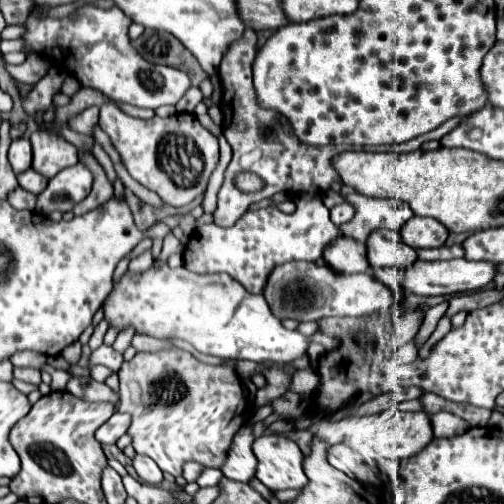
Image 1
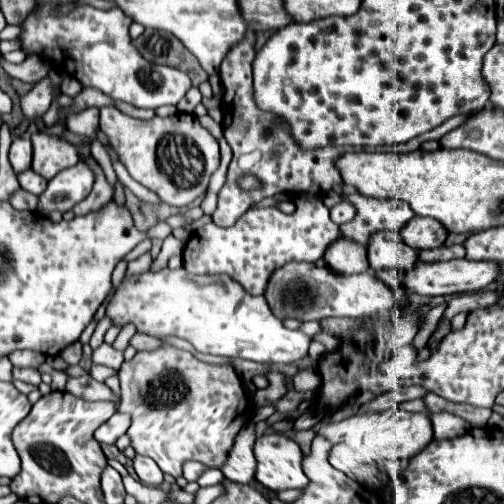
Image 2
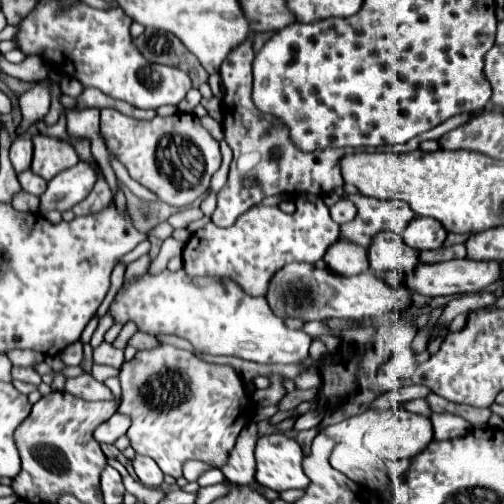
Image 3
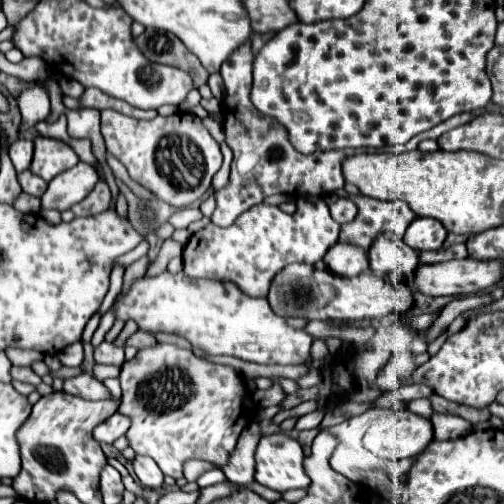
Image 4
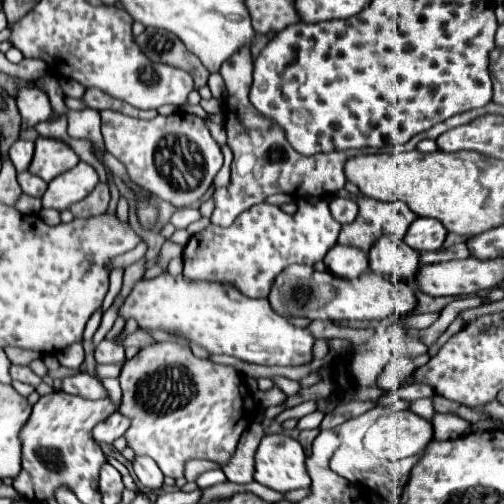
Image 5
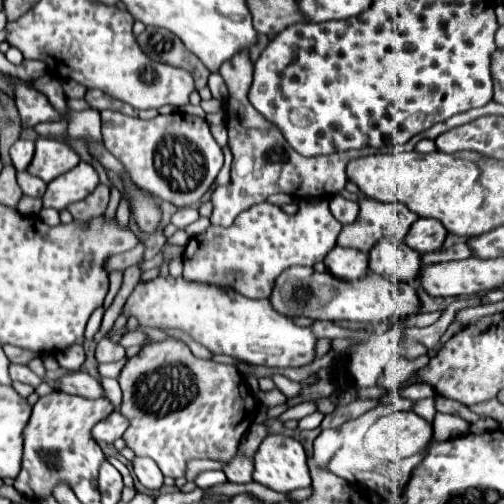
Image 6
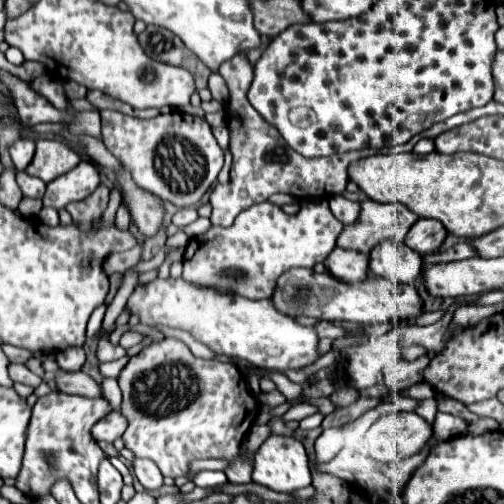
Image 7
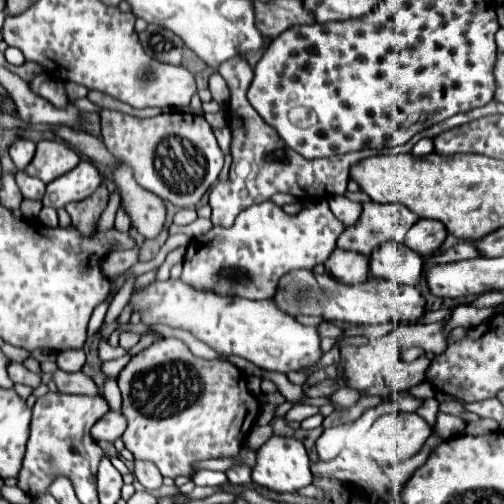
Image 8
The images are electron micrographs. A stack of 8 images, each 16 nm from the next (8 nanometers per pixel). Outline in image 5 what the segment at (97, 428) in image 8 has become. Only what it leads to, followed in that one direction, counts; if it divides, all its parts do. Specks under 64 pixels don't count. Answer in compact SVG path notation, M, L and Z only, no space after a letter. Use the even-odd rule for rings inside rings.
M114 412L110 418L106 418L104 422L100 422L94 428L94 438L98 442L112 444L116 438L124 436L124 432L128 430L128 426L130 426L130 420L126 416L122 416L120 412Z

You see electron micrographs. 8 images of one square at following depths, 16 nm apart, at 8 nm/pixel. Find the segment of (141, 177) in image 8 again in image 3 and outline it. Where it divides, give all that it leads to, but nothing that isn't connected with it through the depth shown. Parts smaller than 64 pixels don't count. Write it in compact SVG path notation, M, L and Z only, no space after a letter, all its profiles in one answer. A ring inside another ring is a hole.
M116 108L100 110L100 130L106 136L106 146L126 166L128 174L158 194L170 206L186 208L206 194L212 174L220 168L220 148L210 132L200 124L198 116L176 112L174 116L152 120L130 118Z

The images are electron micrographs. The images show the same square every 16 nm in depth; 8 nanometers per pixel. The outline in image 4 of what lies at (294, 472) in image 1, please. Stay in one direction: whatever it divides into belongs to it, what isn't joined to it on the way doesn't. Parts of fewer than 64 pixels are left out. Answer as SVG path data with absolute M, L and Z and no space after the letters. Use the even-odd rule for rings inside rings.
M278 432L262 436L256 446L256 482L276 492L290 488L308 488L310 478L304 472L302 446Z

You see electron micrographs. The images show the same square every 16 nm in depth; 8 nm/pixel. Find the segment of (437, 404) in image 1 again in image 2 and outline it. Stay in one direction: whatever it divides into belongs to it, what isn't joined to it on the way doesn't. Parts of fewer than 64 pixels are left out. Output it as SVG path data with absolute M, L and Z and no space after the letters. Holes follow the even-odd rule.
M426 394L422 400L424 400L426 410L428 410L430 414L434 414L434 412L442 412L444 406L446 406L446 400L440 398L440 396L436 396L436 394Z

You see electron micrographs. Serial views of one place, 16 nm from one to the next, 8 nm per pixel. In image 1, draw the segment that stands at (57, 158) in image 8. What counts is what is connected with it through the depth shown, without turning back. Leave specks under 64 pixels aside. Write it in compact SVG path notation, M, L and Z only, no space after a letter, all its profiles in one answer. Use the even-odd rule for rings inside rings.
M36 130L30 134L30 144L32 144L32 168L46 178L56 176L60 170L74 166L78 162L78 150L70 142L66 142L62 136L46 132L46 130Z

